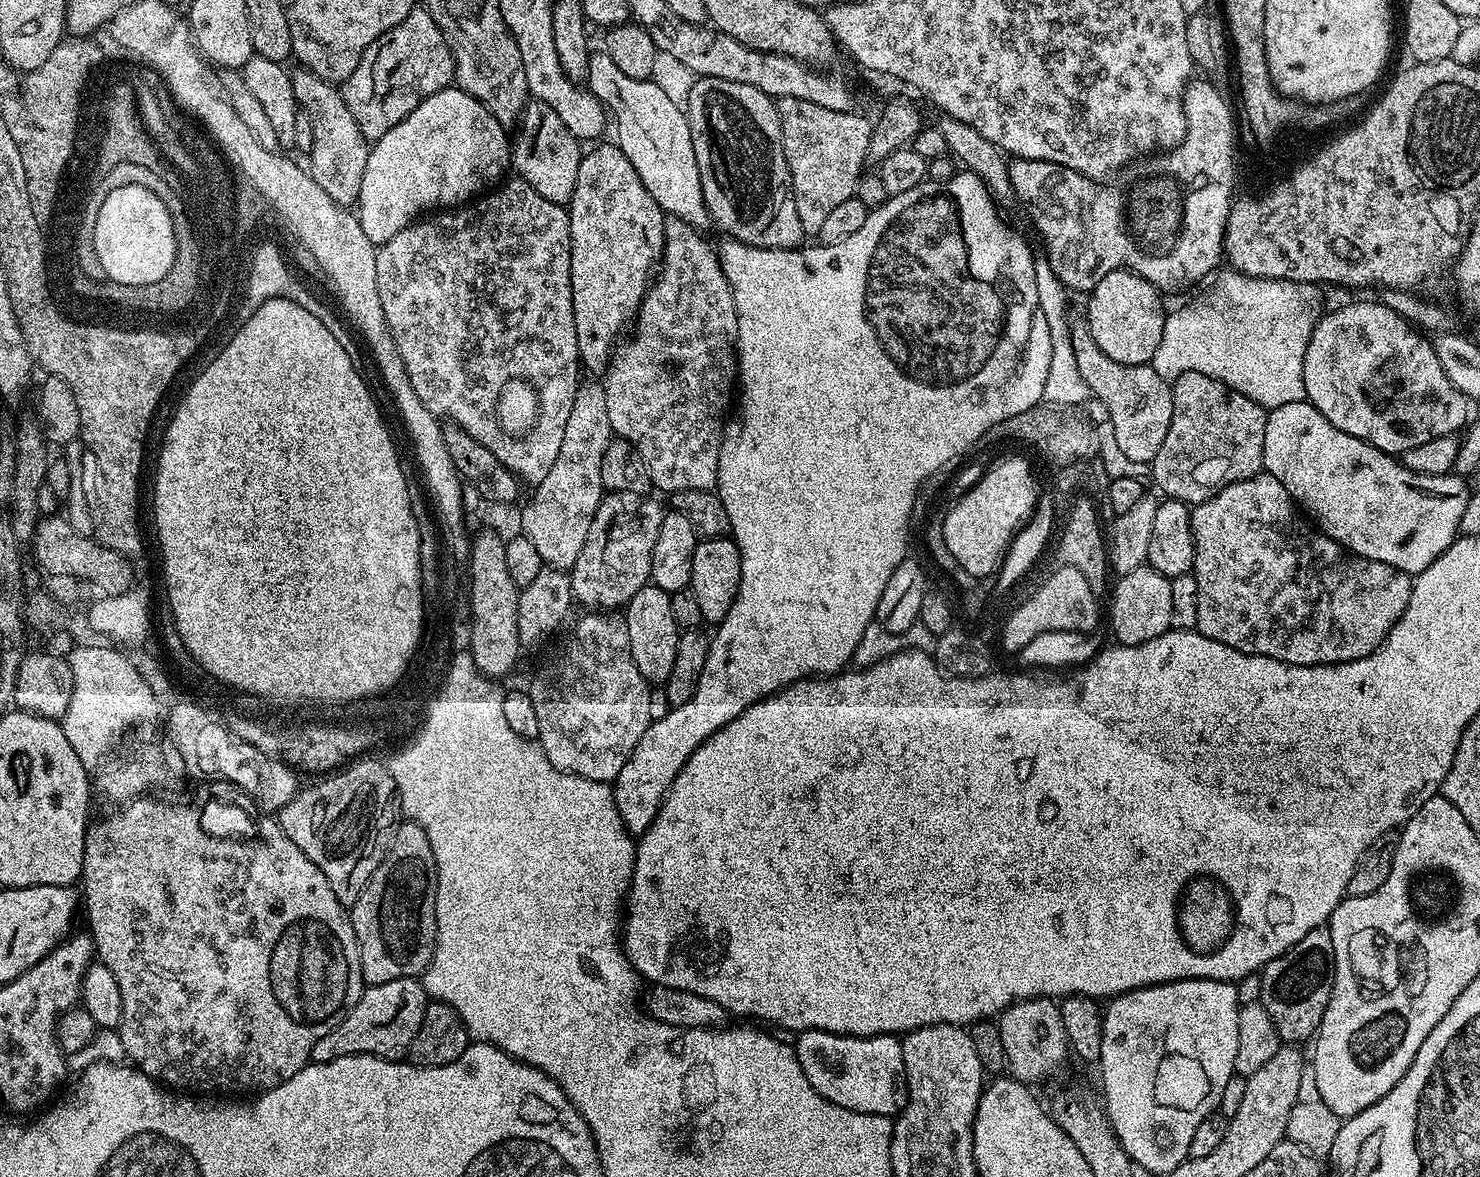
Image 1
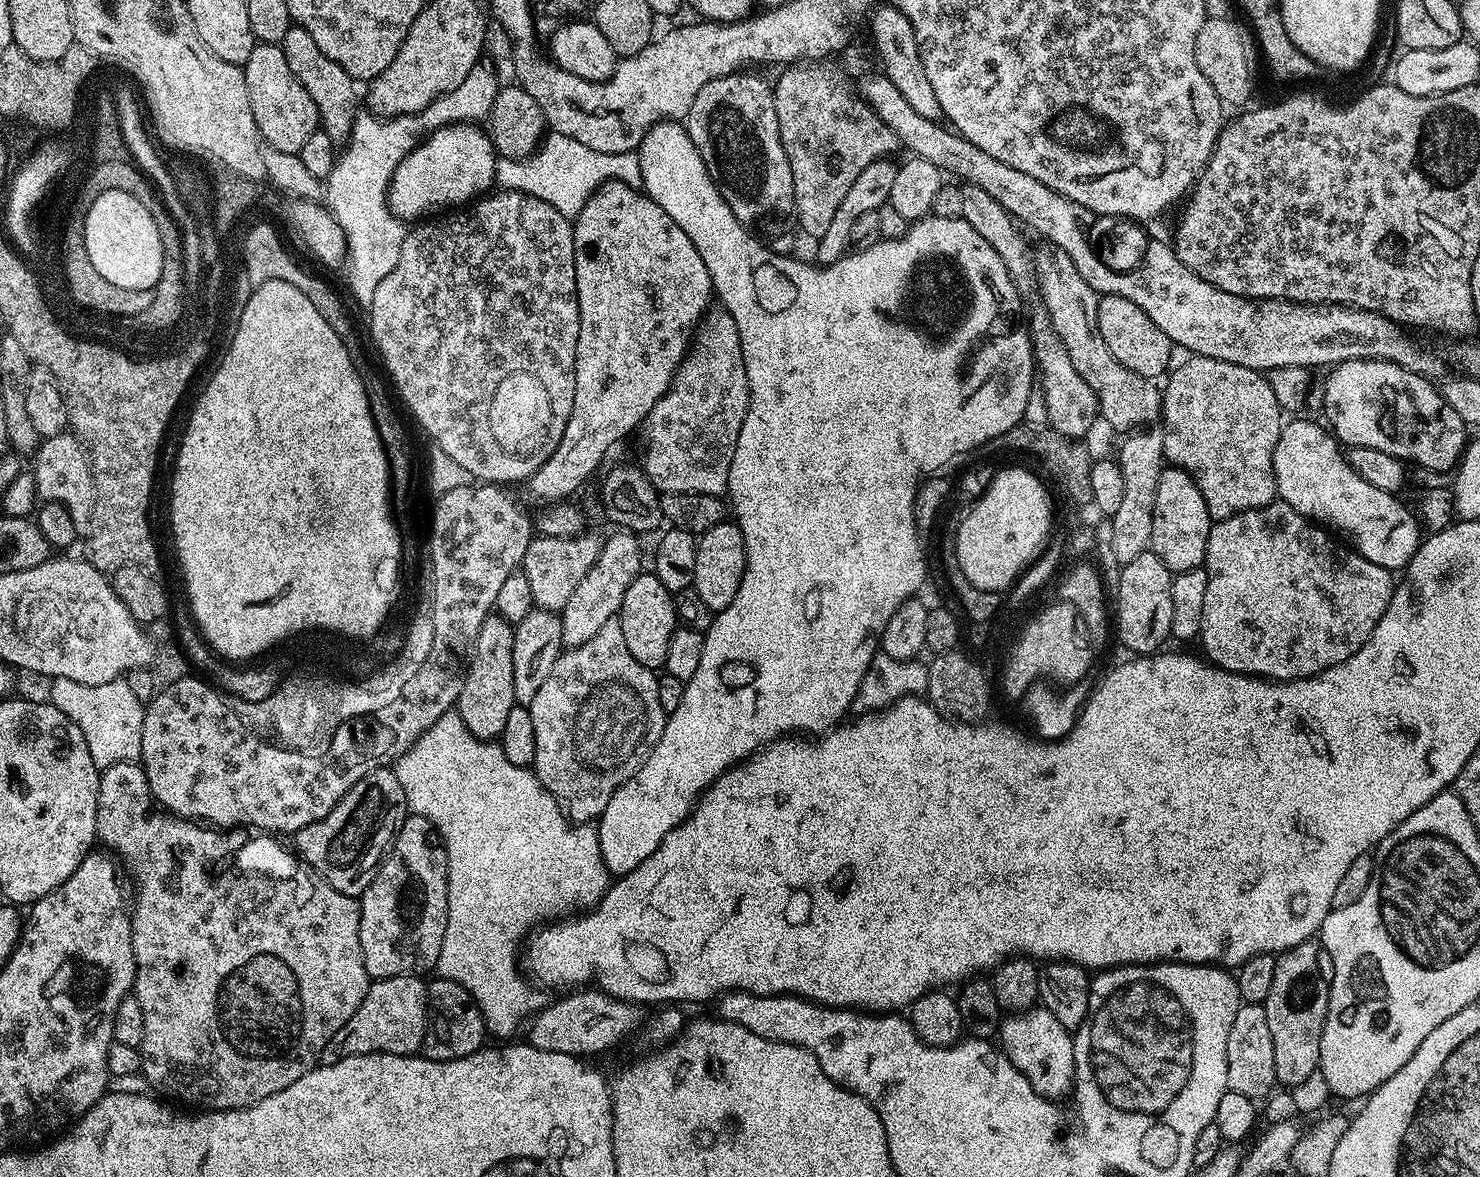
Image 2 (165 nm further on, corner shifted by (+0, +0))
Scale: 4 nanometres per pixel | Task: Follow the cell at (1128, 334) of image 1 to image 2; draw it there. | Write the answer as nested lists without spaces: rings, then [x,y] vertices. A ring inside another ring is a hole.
[[[1100,296],[1098,330],[1102,334],[1102,342],[1110,346],[1110,354],[1114,354],[1114,358],[1118,358],[1126,370],[1134,370],[1134,374],[1142,374],[1147,380],[1156,380],[1169,371],[1174,353],[1172,340],[1166,338],[1166,334],[1162,334],[1162,330],[1158,330],[1158,326],[1146,318],[1146,313],[1130,302],[1130,298]]]

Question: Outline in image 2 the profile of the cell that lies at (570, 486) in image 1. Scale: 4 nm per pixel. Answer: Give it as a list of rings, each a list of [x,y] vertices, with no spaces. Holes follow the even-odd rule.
[[[541,534],[533,538],[524,555],[522,571],[526,582],[530,582],[532,603],[537,609],[557,614],[564,609],[570,594],[578,590],[578,582],[582,582],[590,566],[596,564],[592,556],[592,539],[588,534],[575,539],[560,539]]]

